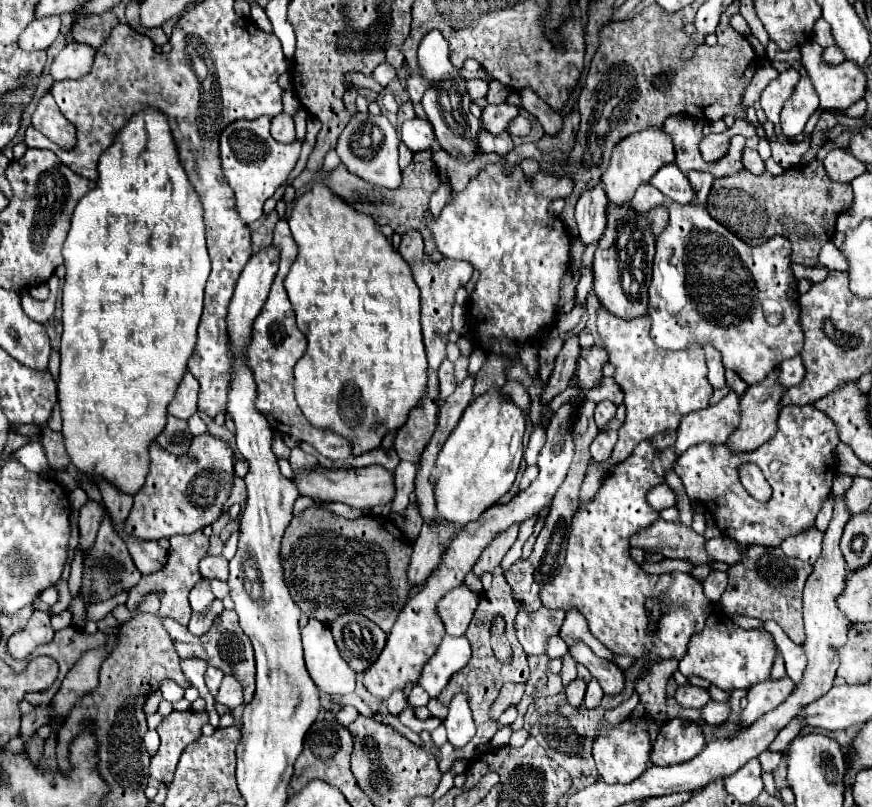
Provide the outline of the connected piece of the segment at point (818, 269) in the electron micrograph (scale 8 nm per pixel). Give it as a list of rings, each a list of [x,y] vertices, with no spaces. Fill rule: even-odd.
[[[792,263],[791,268],[794,275],[799,274],[799,280],[807,279],[812,283],[823,281],[829,274],[829,270],[822,266],[804,267],[799,264]]]

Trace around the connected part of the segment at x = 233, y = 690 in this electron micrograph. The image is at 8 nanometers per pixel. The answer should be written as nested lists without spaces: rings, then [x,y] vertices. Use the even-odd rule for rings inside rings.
[[[225,676],[221,686],[219,686],[219,692],[215,694],[215,702],[219,704],[225,704],[229,708],[237,708],[243,704],[243,690],[241,690],[241,684],[233,678],[233,676]]]

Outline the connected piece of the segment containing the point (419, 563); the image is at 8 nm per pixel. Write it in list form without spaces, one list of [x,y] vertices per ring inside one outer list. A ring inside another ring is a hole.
[[[437,522],[435,526],[423,524],[421,534],[413,544],[411,562],[407,568],[409,586],[421,584],[439,566],[443,546],[451,540],[451,536],[455,536],[455,532],[451,532],[451,528],[443,522]]]

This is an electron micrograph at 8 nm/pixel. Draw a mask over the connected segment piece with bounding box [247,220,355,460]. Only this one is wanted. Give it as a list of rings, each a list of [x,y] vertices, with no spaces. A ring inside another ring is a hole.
[[[279,220],[277,228],[275,228],[275,234],[273,234],[273,246],[279,248],[279,269],[275,280],[273,280],[269,298],[267,298],[263,310],[259,312],[259,316],[257,316],[255,324],[253,324],[253,342],[251,342],[251,348],[247,352],[251,370],[253,370],[253,376],[255,376],[255,382],[257,382],[257,408],[263,412],[263,416],[271,424],[273,432],[295,436],[295,438],[299,438],[303,442],[309,442],[325,458],[351,460],[351,458],[355,458],[351,440],[341,438],[339,434],[335,434],[329,428],[311,426],[307,422],[307,418],[303,416],[301,408],[297,406],[297,400],[295,400],[293,366],[303,356],[307,340],[305,340],[303,332],[297,328],[297,324],[295,324],[295,312],[291,312],[291,302],[287,300],[287,292],[285,292],[283,285],[291,264],[298,253],[297,244],[291,236],[291,232],[289,234],[287,232],[289,232],[287,222]]]

